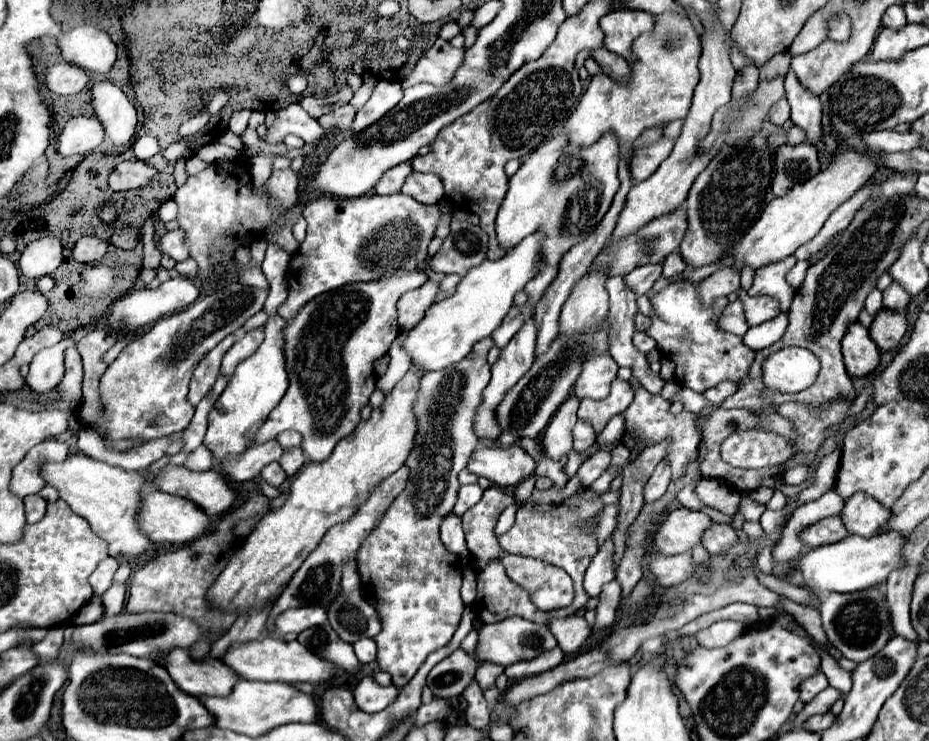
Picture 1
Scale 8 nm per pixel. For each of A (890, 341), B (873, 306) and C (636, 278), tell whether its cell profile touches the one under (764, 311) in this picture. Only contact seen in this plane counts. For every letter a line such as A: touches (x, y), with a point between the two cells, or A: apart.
A: apart
B: apart
C: apart

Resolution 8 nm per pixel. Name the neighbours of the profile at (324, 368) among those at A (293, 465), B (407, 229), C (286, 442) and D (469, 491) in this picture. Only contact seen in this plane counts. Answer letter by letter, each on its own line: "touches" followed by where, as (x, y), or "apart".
A: touches (304, 454)
B: touches (353, 282)
C: touches (292, 430)
D: apart

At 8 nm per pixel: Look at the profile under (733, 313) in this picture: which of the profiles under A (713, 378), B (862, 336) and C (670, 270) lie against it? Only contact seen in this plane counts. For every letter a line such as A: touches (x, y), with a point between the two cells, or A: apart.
A: touches (723, 328)
B: apart
C: apart

